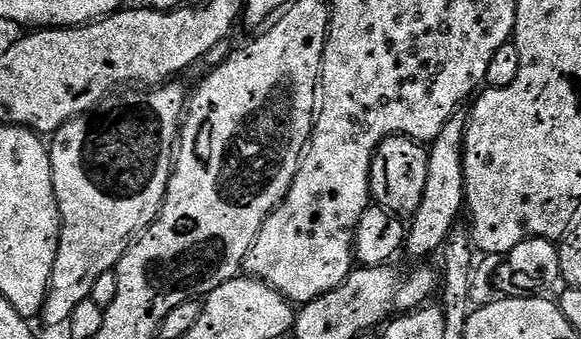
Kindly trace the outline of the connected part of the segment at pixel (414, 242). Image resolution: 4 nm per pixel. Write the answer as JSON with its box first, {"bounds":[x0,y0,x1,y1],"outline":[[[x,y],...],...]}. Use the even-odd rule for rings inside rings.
{"bounds":[405,112,467,260],"outline":[[[459,112],[452,116],[452,120],[448,120],[448,124],[444,124],[444,128],[440,128],[440,136],[436,136],[436,140],[429,143],[428,146],[428,181],[424,183],[424,200],[420,200],[420,208],[416,208],[413,218],[409,219],[408,229],[406,232],[405,253],[410,253],[412,257],[418,258],[414,260],[426,260],[429,254],[436,255],[443,249],[446,243],[446,237],[454,226],[459,225],[461,216],[464,214],[466,204],[466,181],[464,180],[464,168],[462,167],[462,141],[466,135],[467,115]]]}

